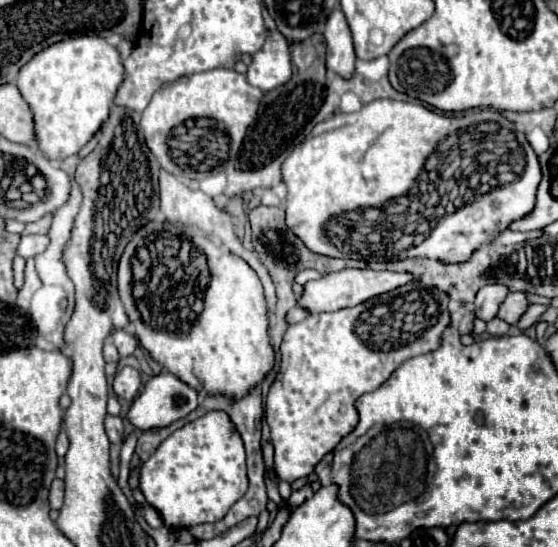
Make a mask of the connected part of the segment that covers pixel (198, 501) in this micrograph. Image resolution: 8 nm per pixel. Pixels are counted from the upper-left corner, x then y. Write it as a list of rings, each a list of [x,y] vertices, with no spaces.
[[[212,410],[206,412],[202,418],[184,424],[176,432],[172,432],[156,452],[142,464],[140,470],[140,492],[144,494],[146,502],[158,510],[164,526],[168,528],[188,528],[190,524],[204,524],[204,522],[218,522],[226,516],[230,506],[238,502],[248,490],[248,474],[246,474],[246,452],[240,440],[240,434],[234,422],[228,418],[226,412]]]

